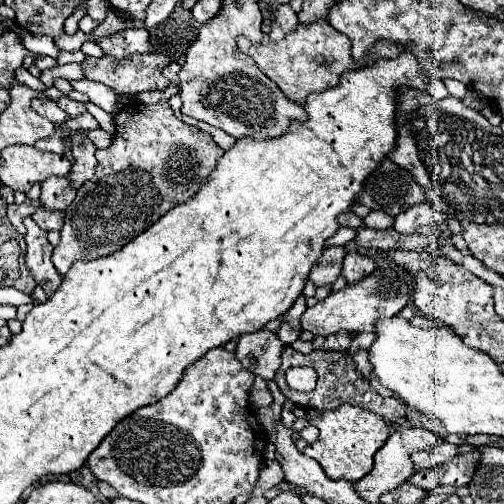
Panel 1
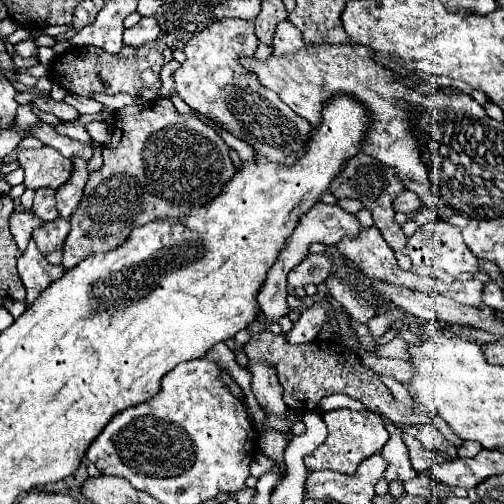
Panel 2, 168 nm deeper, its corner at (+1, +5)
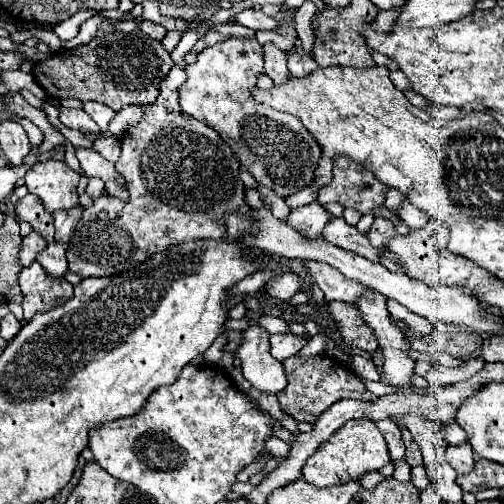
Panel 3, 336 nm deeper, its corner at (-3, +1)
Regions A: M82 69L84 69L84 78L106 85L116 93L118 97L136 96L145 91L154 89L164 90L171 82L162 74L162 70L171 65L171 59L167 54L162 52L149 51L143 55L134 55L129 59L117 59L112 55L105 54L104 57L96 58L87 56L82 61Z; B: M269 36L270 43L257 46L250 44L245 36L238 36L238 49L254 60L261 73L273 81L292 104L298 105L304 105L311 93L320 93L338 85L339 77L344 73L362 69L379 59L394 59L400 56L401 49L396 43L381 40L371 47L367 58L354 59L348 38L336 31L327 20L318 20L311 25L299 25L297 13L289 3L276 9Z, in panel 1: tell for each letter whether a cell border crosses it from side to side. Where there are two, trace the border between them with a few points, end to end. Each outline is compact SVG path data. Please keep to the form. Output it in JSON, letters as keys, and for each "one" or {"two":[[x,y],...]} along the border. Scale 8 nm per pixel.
{"A":"one","B":{"two":[[298,24],[287,35],[275,42],[271,42]]}}

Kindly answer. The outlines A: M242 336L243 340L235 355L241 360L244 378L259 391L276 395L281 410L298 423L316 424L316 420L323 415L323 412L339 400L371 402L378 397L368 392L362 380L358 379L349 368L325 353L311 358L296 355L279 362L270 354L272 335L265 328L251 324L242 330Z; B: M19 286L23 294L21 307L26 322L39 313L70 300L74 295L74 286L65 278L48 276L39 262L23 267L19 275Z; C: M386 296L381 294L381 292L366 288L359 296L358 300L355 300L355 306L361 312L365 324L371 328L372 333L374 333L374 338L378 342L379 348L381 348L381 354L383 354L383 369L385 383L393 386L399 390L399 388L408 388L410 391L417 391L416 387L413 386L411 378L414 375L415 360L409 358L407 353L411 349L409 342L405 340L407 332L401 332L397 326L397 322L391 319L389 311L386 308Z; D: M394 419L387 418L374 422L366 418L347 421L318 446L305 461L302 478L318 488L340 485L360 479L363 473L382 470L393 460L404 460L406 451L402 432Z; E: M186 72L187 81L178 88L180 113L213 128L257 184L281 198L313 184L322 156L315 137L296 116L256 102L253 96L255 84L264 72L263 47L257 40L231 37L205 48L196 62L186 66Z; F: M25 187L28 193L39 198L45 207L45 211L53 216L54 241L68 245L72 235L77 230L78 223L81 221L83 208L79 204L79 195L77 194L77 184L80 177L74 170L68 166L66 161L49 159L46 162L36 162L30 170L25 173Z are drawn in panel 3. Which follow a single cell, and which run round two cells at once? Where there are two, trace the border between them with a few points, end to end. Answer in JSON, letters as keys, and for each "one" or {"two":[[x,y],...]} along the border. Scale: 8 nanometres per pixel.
{"A":{"two":[[282,362],[286,385],[277,395]]},"B":"one","C":"one","D":{"two":[[375,422],[375,425],[382,434],[391,461]]},"E":"one","F":{"two":[[79,205],[55,211],[52,215]]}}

